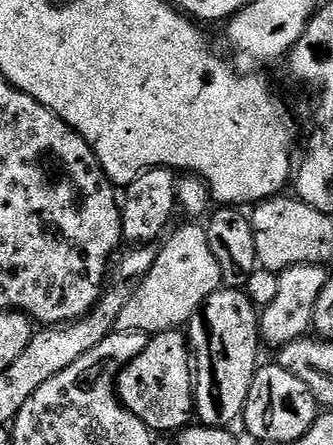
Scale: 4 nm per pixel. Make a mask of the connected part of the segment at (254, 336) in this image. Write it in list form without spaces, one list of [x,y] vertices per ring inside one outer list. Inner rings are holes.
[[[235,287],[217,290],[208,298],[204,306],[204,314],[211,327],[213,343],[219,347],[223,343],[223,351],[228,358],[219,373],[219,393],[223,403],[223,417],[227,421],[237,420],[244,414],[244,408],[249,401],[250,388],[253,385],[255,367],[261,348],[260,316],[256,306],[244,291]],[[237,361],[243,365],[241,367]],[[254,364],[254,365],[253,365]],[[253,365],[253,366],[252,366]]]

